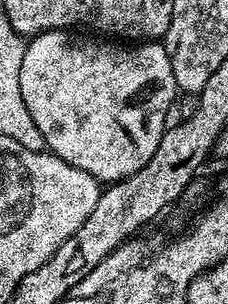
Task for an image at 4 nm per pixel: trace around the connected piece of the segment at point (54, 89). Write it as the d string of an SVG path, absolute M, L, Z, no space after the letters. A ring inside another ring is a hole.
M54 28L51 32L42 32L26 41L27 49L25 50L25 58L21 58L21 74L19 75L21 98L25 98L25 106L29 110L29 118L33 118L33 126L37 126L37 130L41 130L44 145L54 155L61 157L65 162L69 162L69 166L77 166L77 170L85 170L85 174L89 174L97 181L123 180L127 176L137 174L137 170L141 170L141 166L145 166L145 162L149 162L149 158L153 158L163 133L168 127L167 111L169 113L172 111L177 100L171 59L167 49L159 42L135 42L128 46L123 42L108 42L103 38L95 38L99 40L74 40L71 35L70 31Z

